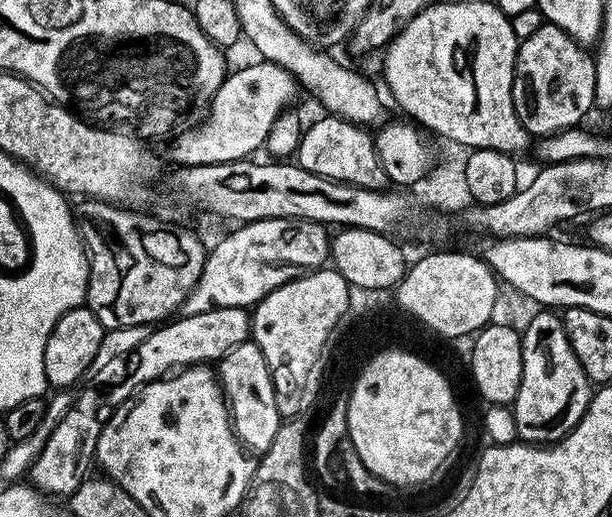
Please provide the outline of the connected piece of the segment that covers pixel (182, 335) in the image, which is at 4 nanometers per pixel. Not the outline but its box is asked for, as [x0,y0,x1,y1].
[27,306,250,498]

